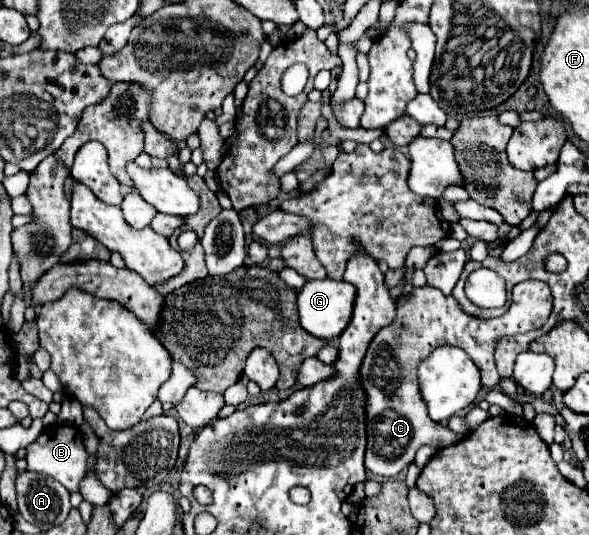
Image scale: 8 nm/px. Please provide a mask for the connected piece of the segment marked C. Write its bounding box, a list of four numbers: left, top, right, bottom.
[361,280,551,478]

